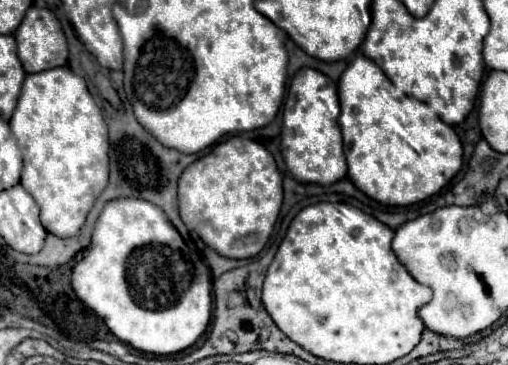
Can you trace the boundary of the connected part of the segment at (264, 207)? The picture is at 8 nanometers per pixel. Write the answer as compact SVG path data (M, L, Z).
M241 135L232 136L182 172L178 180L180 218L188 230L196 232L218 254L226 258L254 258L266 246L278 218L283 202L282 180L276 162L265 146Z

